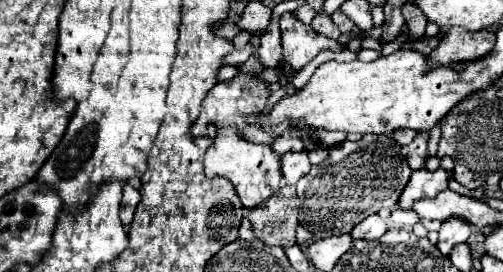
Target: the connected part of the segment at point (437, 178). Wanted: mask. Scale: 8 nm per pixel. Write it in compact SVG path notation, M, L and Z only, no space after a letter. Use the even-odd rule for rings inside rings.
M425 168L415 170L411 174L411 180L409 180L407 188L403 190L403 196L399 198L399 206L409 210L413 200L417 200L417 198L423 198L423 196L433 198L433 196L437 196L439 192L447 190L451 178L453 178L453 172L445 170L445 168L437 168L435 172L429 172Z

